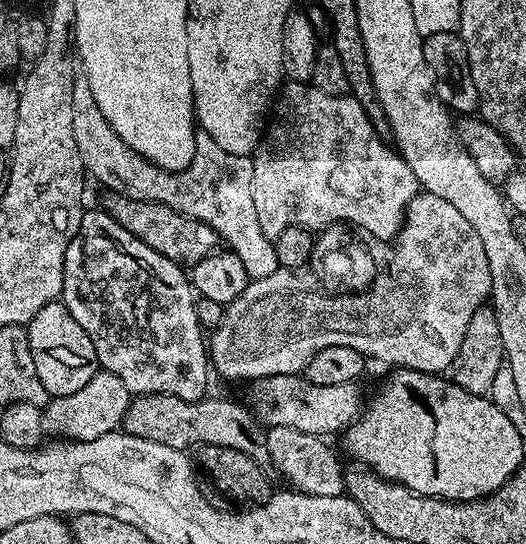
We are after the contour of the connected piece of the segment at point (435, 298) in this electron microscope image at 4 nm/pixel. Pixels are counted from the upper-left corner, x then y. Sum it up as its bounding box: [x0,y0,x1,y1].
[211,191,492,382]

